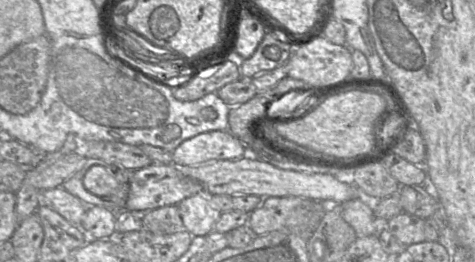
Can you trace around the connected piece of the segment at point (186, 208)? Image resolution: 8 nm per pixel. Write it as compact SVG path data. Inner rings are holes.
M205 192L183 199L178 209L185 229L193 237L210 234L221 216L221 211L211 203Z

